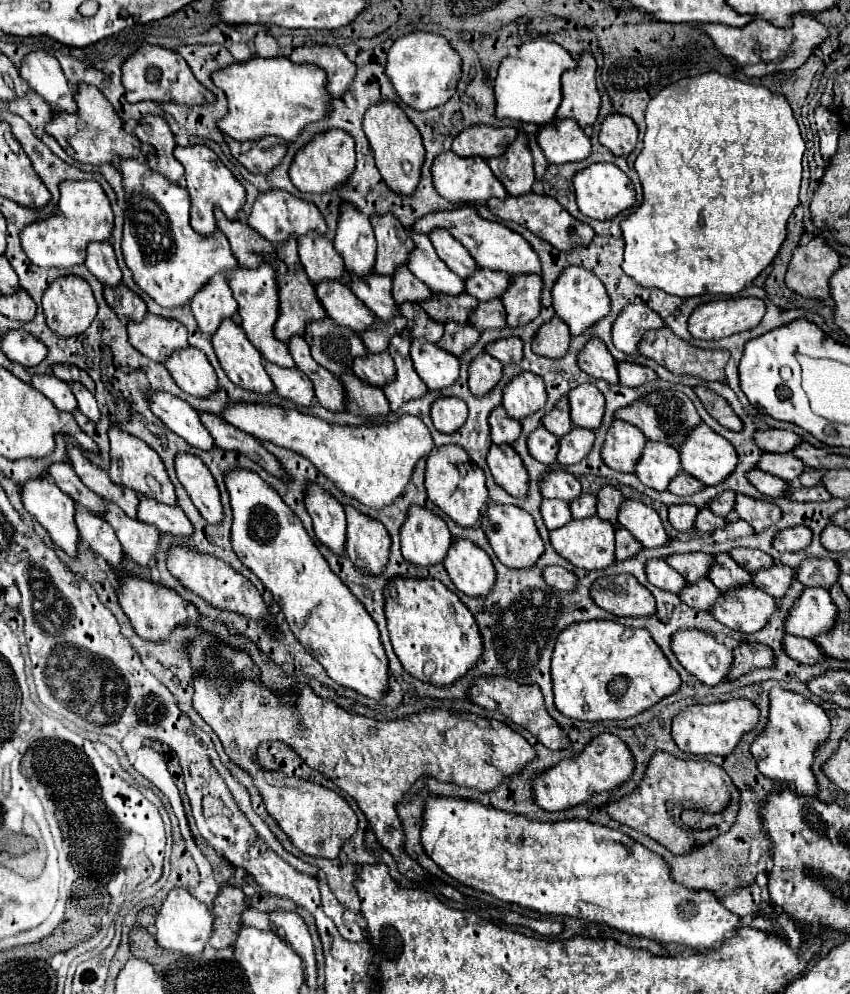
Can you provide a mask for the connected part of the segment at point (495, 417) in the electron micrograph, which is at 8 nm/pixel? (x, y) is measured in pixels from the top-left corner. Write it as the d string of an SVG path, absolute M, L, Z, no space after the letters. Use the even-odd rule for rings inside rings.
M503 406L491 410L489 426L491 426L491 440L495 444L513 444L513 440L517 440L521 434L521 422L505 414Z

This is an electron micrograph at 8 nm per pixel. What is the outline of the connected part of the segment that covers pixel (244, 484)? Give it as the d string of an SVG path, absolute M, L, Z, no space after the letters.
M231 468L225 474L225 486L233 512L233 550L273 594L295 638L337 684L381 700L387 692L387 656L363 604L329 568L297 514L259 474Z

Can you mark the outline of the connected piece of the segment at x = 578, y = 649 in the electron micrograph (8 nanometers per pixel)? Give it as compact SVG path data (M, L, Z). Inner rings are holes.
M613 620L577 622L559 632L551 658L551 682L555 706L561 714L589 722L625 720L679 690L681 678L651 634L641 628L631 630L631 636L625 632L627 628ZM615 678L627 680L627 690L621 698L609 694L609 682Z

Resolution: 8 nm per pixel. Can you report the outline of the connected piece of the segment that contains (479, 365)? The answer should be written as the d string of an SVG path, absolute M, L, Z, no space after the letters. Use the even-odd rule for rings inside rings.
M479 354L469 366L469 388L475 396L485 396L501 380L503 364L489 354Z

